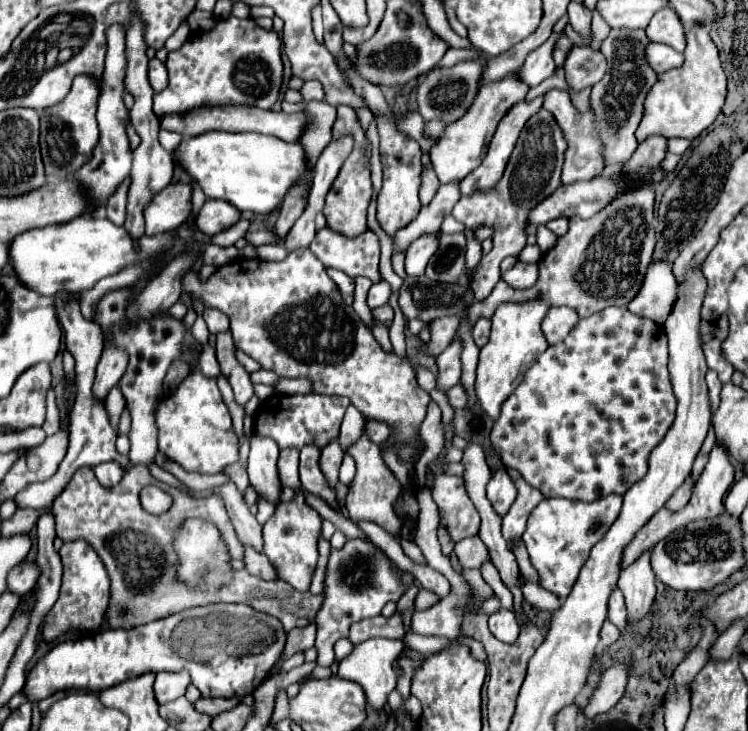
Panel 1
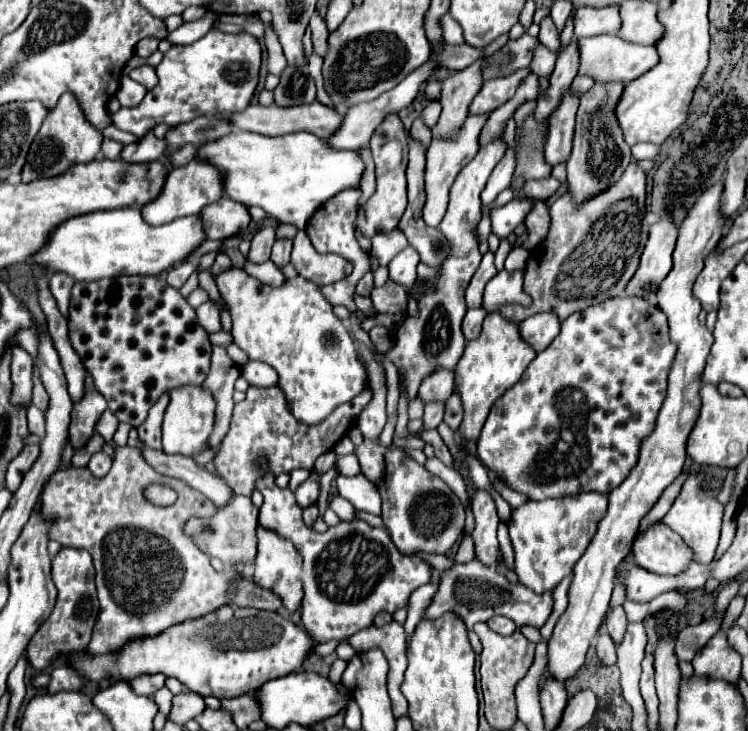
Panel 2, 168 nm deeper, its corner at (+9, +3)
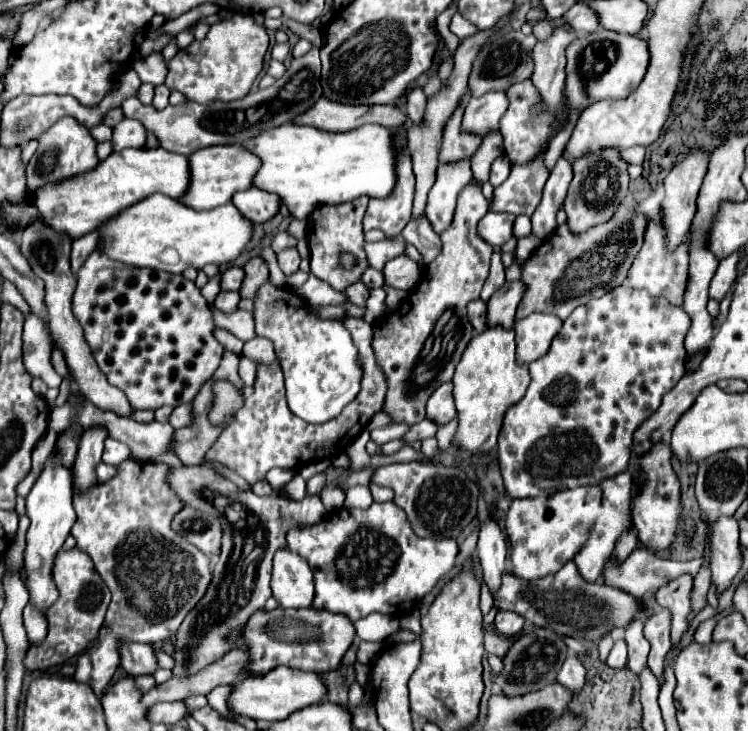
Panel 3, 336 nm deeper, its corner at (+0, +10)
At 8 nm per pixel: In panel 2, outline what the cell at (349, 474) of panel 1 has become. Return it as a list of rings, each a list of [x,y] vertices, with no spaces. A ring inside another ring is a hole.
[[[345,455],[345,457],[339,457],[337,461],[339,461],[339,473],[343,475],[357,475],[361,471],[355,455]]]

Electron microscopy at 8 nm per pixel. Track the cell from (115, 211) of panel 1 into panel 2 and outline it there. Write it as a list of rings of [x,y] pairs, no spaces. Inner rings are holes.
[[[153,131],[143,135],[139,141],[125,145],[121,157],[131,163],[143,163],[143,161],[157,161],[163,157],[167,143],[163,139],[157,139]]]

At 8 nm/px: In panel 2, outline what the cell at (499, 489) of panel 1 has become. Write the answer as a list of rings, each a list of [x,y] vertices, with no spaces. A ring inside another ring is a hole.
[[[475,491],[473,497],[473,515],[475,515],[475,527],[471,531],[471,537],[475,541],[475,559],[485,563],[485,567],[491,567],[497,563],[499,557],[499,541],[497,541],[497,509],[487,491]]]

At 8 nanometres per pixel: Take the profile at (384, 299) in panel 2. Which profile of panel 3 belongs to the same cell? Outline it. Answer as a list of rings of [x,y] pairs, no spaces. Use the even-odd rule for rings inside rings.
[[[384,288],[370,290],[370,298],[366,300],[366,318],[364,318],[368,324],[374,324],[384,314],[384,300],[386,300]]]

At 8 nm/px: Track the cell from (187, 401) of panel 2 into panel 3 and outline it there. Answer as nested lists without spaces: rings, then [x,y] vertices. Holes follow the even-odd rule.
[[[182,404],[182,406],[176,406],[172,410],[172,416],[170,416],[170,426],[174,430],[178,428],[186,428],[186,426],[192,426],[194,424],[194,412],[192,412],[192,406],[190,404]]]

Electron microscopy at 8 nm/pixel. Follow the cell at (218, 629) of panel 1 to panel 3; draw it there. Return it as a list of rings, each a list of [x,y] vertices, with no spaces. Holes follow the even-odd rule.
[[[276,608],[254,612],[246,622],[238,644],[246,644],[246,650],[250,654],[250,662],[246,664],[248,676],[264,676],[276,666],[290,666],[306,672],[324,674],[338,668],[352,640],[354,626],[342,614],[330,614],[326,610],[314,608]]]

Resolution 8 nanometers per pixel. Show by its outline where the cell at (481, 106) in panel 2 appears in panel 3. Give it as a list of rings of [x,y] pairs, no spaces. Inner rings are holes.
[[[486,92],[480,98],[472,98],[464,112],[464,130],[484,136],[490,130],[498,128],[498,120],[504,116],[510,100],[506,92]]]

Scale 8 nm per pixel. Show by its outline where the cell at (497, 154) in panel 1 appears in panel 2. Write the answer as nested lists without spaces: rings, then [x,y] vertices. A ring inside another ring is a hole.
[[[497,139],[487,147],[481,147],[475,159],[459,173],[457,181],[451,187],[449,195],[449,207],[445,213],[445,219],[439,223],[439,231],[445,235],[445,239],[451,245],[451,251],[437,267],[437,275],[431,279],[417,279],[417,287],[423,291],[417,307],[419,315],[411,317],[407,315],[395,329],[393,329],[393,347],[385,353],[385,357],[397,367],[399,371],[399,385],[405,387],[407,399],[417,397],[417,389],[421,385],[421,379],[425,375],[431,375],[435,369],[455,369],[457,361],[461,359],[465,351],[465,337],[461,333],[461,319],[467,311],[465,305],[465,287],[473,273],[477,271],[481,263],[479,253],[479,241],[477,241],[477,223],[481,221],[481,191],[485,189],[485,183],[493,171],[493,167],[499,163],[499,159],[505,155],[507,145]]]

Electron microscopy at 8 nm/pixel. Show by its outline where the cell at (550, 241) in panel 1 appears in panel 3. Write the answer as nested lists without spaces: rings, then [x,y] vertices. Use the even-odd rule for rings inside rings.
[[[520,215],[516,218],[516,222],[513,225],[513,235],[516,238],[522,238],[532,233],[532,224],[530,217],[526,215]]]

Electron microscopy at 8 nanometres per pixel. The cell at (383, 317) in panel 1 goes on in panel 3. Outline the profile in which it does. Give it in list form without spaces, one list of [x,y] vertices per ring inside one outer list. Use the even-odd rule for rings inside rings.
[[[354,282],[354,284],[350,284],[350,288],[346,288],[346,296],[352,304],[364,306],[368,300],[368,288],[364,282]]]

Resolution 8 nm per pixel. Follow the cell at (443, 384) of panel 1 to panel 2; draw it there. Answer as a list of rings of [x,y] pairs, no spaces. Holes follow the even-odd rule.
[[[437,369],[433,375],[425,377],[419,387],[419,399],[423,399],[423,403],[431,401],[445,403],[451,393],[453,393],[453,371],[447,369]]]

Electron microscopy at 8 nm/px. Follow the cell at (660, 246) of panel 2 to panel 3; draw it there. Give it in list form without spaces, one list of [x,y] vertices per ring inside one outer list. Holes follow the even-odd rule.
[[[692,150],[664,180],[666,194],[662,200],[662,228],[664,228],[664,236],[666,236],[666,250],[670,250],[670,252],[684,242],[684,238],[690,230],[690,222],[696,214],[696,196],[702,186],[706,170],[708,170],[708,156],[704,152]]]

